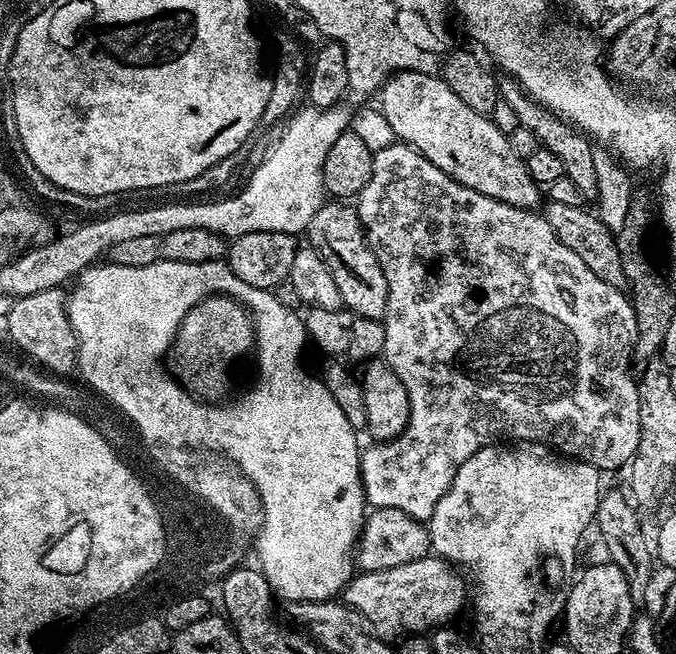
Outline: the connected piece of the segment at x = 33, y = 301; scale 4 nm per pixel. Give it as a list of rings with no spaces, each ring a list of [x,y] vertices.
[[[57,287],[54,289],[42,290],[41,293],[30,294],[29,296],[22,297],[20,299],[13,299],[11,301],[11,304],[12,304],[12,309],[10,309],[8,312],[8,336],[10,339],[13,340],[14,343],[17,344],[18,347],[21,348],[21,350],[19,349],[19,351],[21,353],[23,353],[23,355],[25,357],[33,356],[33,358],[36,359],[37,361],[34,359],[32,359],[32,360],[35,361],[35,363],[37,365],[45,364],[45,366],[49,368],[49,369],[45,368],[45,369],[47,369],[47,371],[49,373],[60,374],[60,373],[56,373],[56,372],[68,372],[71,370],[71,368],[73,371],[73,369],[75,369],[77,367],[77,364],[78,364],[78,341],[76,339],[76,331],[73,330],[72,323],[68,321],[68,309],[66,307],[65,289],[63,287]]]

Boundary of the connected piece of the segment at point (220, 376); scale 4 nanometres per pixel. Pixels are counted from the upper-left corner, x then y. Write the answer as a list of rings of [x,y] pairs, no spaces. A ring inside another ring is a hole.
[[[210,296],[198,301],[186,318],[182,318],[180,329],[172,339],[172,347],[168,349],[166,364],[171,375],[189,393],[220,396],[228,388],[232,367],[247,352],[249,355],[253,351],[255,343],[256,329],[252,327],[247,308],[231,296]]]

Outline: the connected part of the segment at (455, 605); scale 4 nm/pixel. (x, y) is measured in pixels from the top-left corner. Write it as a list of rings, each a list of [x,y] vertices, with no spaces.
[[[429,554],[385,572],[353,575],[342,593],[342,600],[359,612],[369,625],[377,624],[399,634],[420,634],[447,625],[463,610],[464,580],[455,571],[459,572],[449,561]]]

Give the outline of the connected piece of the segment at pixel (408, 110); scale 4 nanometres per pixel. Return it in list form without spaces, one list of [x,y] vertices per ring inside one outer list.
[[[430,72],[389,75],[378,92],[379,98],[378,109],[393,127],[395,139],[417,148],[438,170],[462,186],[515,208],[532,210],[541,203],[541,185],[530,178],[527,163],[510,150],[507,135],[494,126],[491,118],[470,110],[439,75]]]

